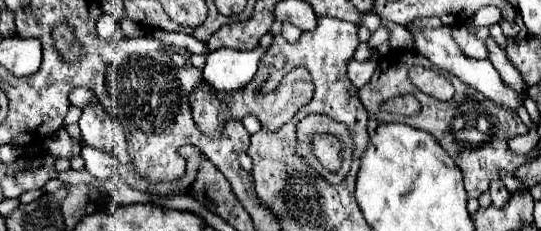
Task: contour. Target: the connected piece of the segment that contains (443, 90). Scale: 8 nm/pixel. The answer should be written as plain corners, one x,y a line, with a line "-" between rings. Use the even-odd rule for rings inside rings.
413,66
409,70
409,78
411,82
423,90
425,94
433,96
433,98
439,98
439,100
451,100
453,94
455,94
455,88
451,84
451,80
441,74
441,72
435,72
431,68
423,68
423,66

